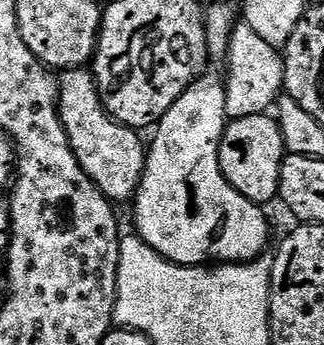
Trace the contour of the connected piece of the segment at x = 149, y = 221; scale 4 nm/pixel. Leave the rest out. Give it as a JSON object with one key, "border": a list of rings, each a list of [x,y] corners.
{"border":[[[212,70],[204,71],[203,75],[198,76],[198,78],[196,78],[194,80],[194,82],[192,84],[190,84],[190,86],[187,87],[187,89],[185,90],[185,94],[181,94],[181,98],[177,98],[177,102],[175,103],[175,105],[172,106],[172,108],[170,108],[170,110],[167,111],[162,116],[161,119],[159,119],[158,125],[154,129],[154,132],[156,131],[155,137],[152,138],[151,144],[150,144],[150,140],[149,140],[149,147],[146,149],[146,152],[145,152],[145,163],[143,166],[143,177],[141,178],[141,182],[139,183],[138,190],[135,191],[134,197],[133,197],[133,205],[135,204],[135,228],[134,228],[134,231],[149,246],[153,246],[153,250],[157,250],[157,254],[161,254],[162,256],[164,256],[164,258],[166,258],[166,260],[172,260],[174,262],[174,264],[190,264],[192,266],[203,266],[203,265],[206,265],[208,262],[211,262],[211,261],[207,261],[207,260],[219,260],[219,261],[215,261],[215,262],[246,262],[248,260],[257,260],[257,259],[259,259],[260,256],[264,255],[264,253],[266,253],[268,251],[268,248],[267,248],[267,216],[265,213],[263,213],[266,211],[264,211],[264,209],[262,207],[260,207],[260,205],[252,202],[252,200],[250,200],[249,198],[245,198],[244,196],[242,196],[242,194],[239,191],[237,191],[237,189],[235,189],[235,187],[233,185],[231,185],[231,183],[229,183],[227,181],[227,179],[225,178],[225,174],[223,173],[223,171],[221,170],[221,166],[219,165],[219,143],[221,142],[221,138],[223,137],[223,131],[225,131],[225,129],[227,129],[227,126],[229,123],[229,117],[227,115],[227,107],[225,106],[225,94],[227,93],[227,85],[225,83],[224,77],[222,75],[220,75],[220,73],[218,76],[217,73],[211,72],[211,71]]]}

